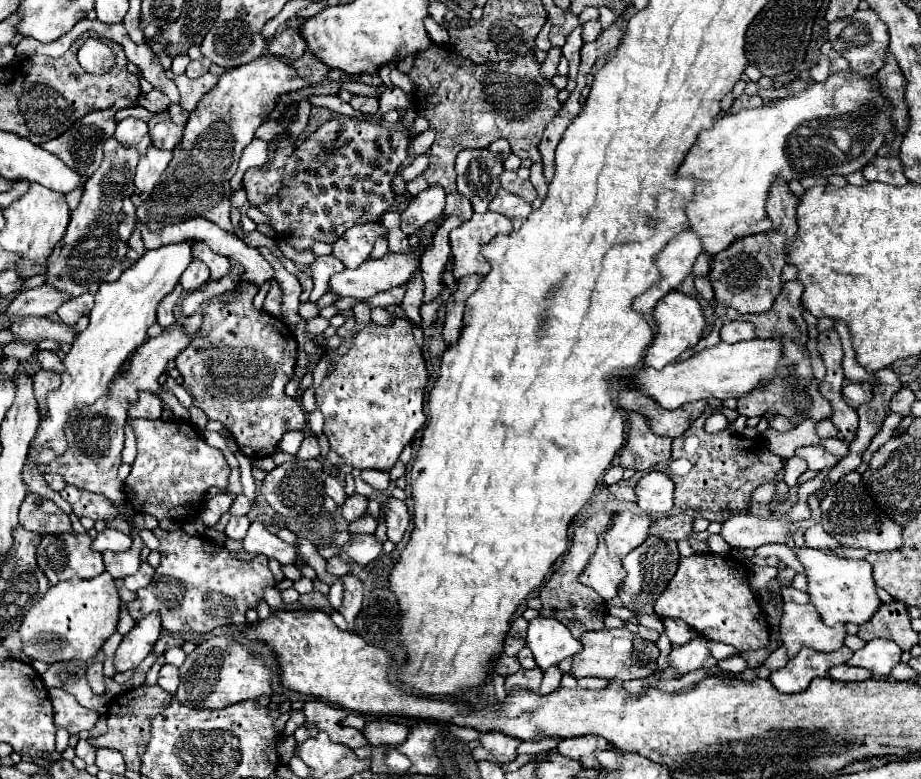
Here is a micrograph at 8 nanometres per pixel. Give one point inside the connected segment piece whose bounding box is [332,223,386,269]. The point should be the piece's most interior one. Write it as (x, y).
(354, 247)

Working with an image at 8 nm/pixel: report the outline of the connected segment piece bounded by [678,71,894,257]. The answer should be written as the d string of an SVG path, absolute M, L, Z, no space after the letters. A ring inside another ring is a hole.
M852 71L830 75L824 83L814 83L810 89L796 91L792 97L780 99L774 105L764 105L760 109L742 109L736 115L722 115L718 117L718 121L714 121L712 129L698 135L698 141L678 169L678 175L690 175L696 179L694 197L684 207L688 215L688 229L698 233L704 253L708 253L710 257L742 237L770 231L774 229L774 225L764 211L764 203L772 181L776 181L778 177L792 181L808 175L830 177L860 171L874 159L876 151L884 143L884 135L892 129L890 107L888 101L880 95L880 89L872 91L870 81Z

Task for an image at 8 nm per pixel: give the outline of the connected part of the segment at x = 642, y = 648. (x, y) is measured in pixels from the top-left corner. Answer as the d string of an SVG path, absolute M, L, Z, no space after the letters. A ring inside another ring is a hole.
M602 629L602 631L586 631L580 637L582 651L572 657L572 669L570 673L580 677L606 677L606 679L640 679L648 677L656 669L658 659L658 647L650 641L644 641L638 633L632 633L630 629Z

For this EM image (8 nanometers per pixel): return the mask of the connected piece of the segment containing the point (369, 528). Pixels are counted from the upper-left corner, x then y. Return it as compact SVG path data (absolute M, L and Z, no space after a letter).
M366 515L366 517L362 517L362 519L354 521L354 523L350 523L348 531L350 531L352 535L356 535L356 533L368 533L368 535L374 535L374 533L376 533L376 521L374 521L370 515Z

